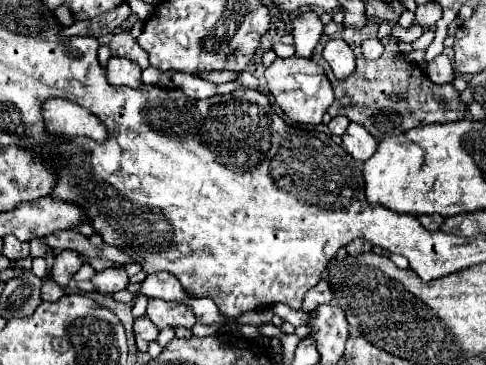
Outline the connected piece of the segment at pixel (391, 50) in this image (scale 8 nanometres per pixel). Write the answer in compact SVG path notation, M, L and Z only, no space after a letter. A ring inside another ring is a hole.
M368 19L368 23L362 29L344 27L342 31L334 33L332 37L344 39L356 55L354 75L350 75L346 79L336 79L330 71L330 65L322 57L322 49L328 41L328 35L324 35L314 49L312 59L316 59L316 63L326 69L326 73L332 81L332 87L334 87L336 103L330 105L330 109L328 109L328 113L332 117L346 115L350 121L364 125L370 131L370 135L376 137L378 141L386 139L386 137L402 135L402 131L408 131L408 129L412 129L416 125L422 125L422 123L446 123L446 121L460 121L460 119L466 117L468 107L462 103L460 93L450 83L444 83L444 85L432 83L416 63L406 61L400 53L400 47L398 47L400 41L396 37L390 35L390 37L382 39L384 53L382 53L380 59L370 61L362 55L362 47L360 47L362 41L368 39L368 37L376 37L376 21L374 19ZM344 95L352 97L352 103L346 105L346 107L340 105L340 99Z

